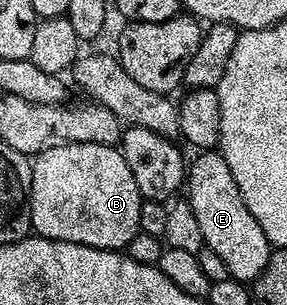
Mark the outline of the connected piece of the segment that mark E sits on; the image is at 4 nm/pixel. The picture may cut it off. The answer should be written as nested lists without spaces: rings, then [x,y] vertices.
[[[201,150],[196,155],[187,168],[187,199],[191,210],[195,210],[205,247],[223,258],[232,279],[252,282],[269,261],[271,245],[267,234],[255,222],[255,214],[247,210],[247,202],[243,202],[243,194],[239,194],[239,186],[235,186],[235,178],[231,178],[231,170],[220,151]]]

